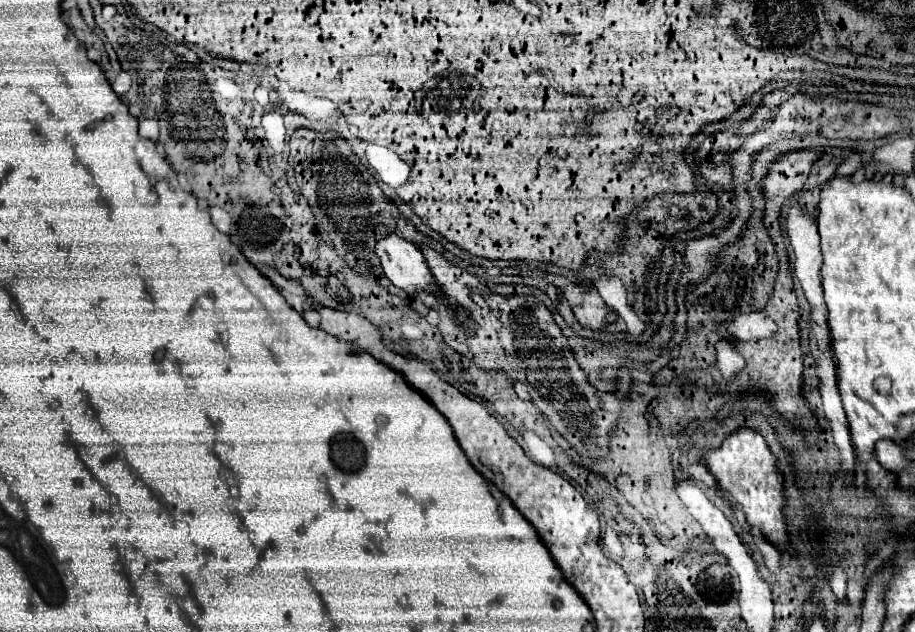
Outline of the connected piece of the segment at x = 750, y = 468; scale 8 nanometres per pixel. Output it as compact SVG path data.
M742 428L742 430L734 432L732 436L728 436L728 438L726 438L726 442L724 442L724 446L722 446L722 448L706 452L706 466L708 466L710 474L716 478L716 482L720 482L720 486L722 486L724 490L728 490L728 492L734 496L734 500L736 500L738 504L742 504L742 510L744 510L744 514L746 514L746 520L748 520L750 524L758 526L758 528L762 530L762 534L766 536L766 540L768 540L768 542L772 542L774 546L778 546L778 548L782 548L782 550L790 550L790 552L794 552L794 550L790 548L790 544L788 544L788 536L786 536L786 530L784 530L784 516L782 516L782 508L784 508L784 488L782 488L782 476L778 474L778 468L776 468L776 458L772 456L772 452L768 450L766 442L764 442L764 438L762 438L758 432L754 432L754 430L748 430L748 428Z

